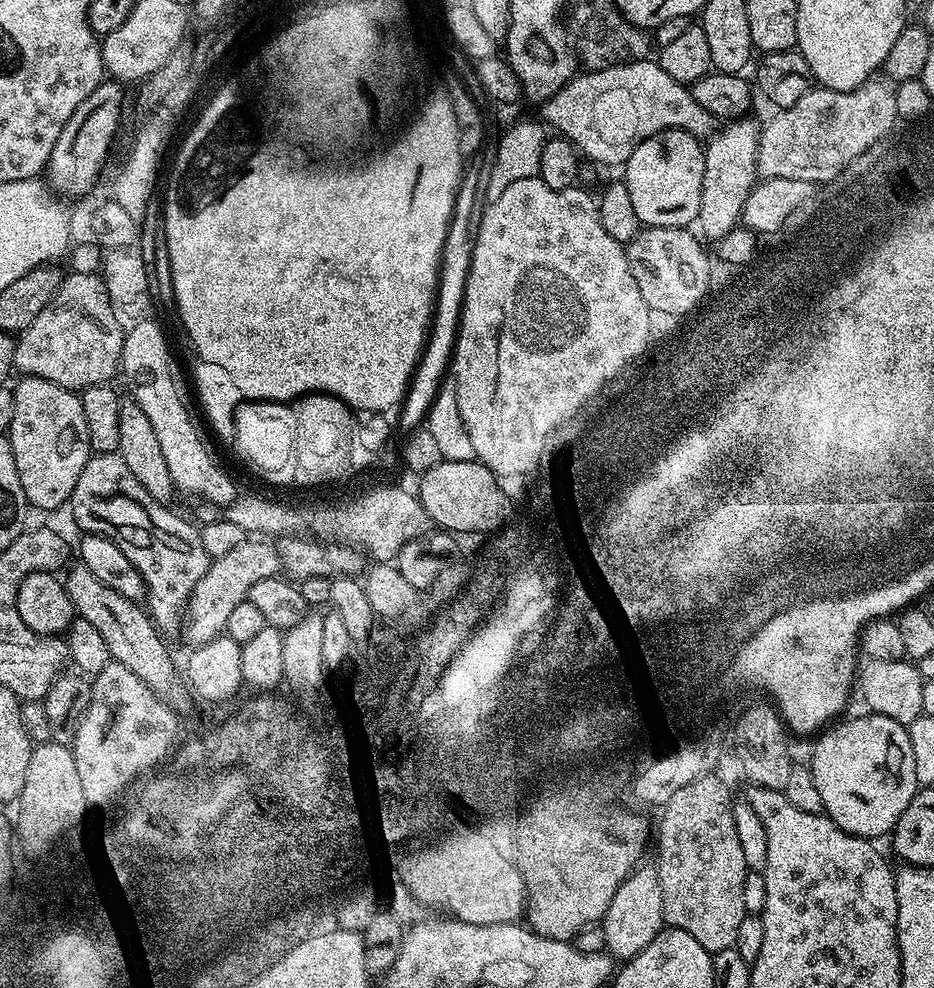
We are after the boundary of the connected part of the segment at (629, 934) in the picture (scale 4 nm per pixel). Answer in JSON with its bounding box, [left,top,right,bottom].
[602,867,665,962]

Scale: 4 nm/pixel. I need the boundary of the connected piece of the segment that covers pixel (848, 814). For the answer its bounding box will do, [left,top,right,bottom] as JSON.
[810,715,918,837]

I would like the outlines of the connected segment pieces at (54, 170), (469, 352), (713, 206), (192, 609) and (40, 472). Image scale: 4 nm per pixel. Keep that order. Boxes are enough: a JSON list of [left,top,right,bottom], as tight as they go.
[[46,82,124,197],[450,175,647,473],[698,118,761,242],[179,540,281,646],[6,376,94,512]]

